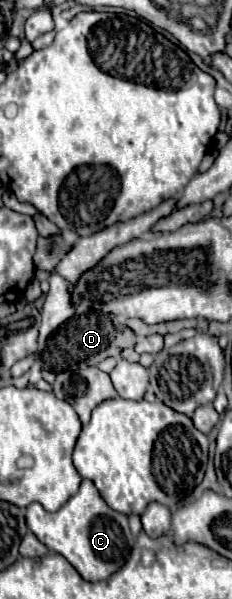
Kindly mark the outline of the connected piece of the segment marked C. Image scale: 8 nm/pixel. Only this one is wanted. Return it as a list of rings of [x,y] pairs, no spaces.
[[[83,480],[75,496],[57,512],[47,512],[39,502],[27,506],[29,530],[53,552],[65,556],[73,568],[89,582],[99,582],[117,572],[129,558],[135,544],[127,516],[109,508],[91,480]]]

